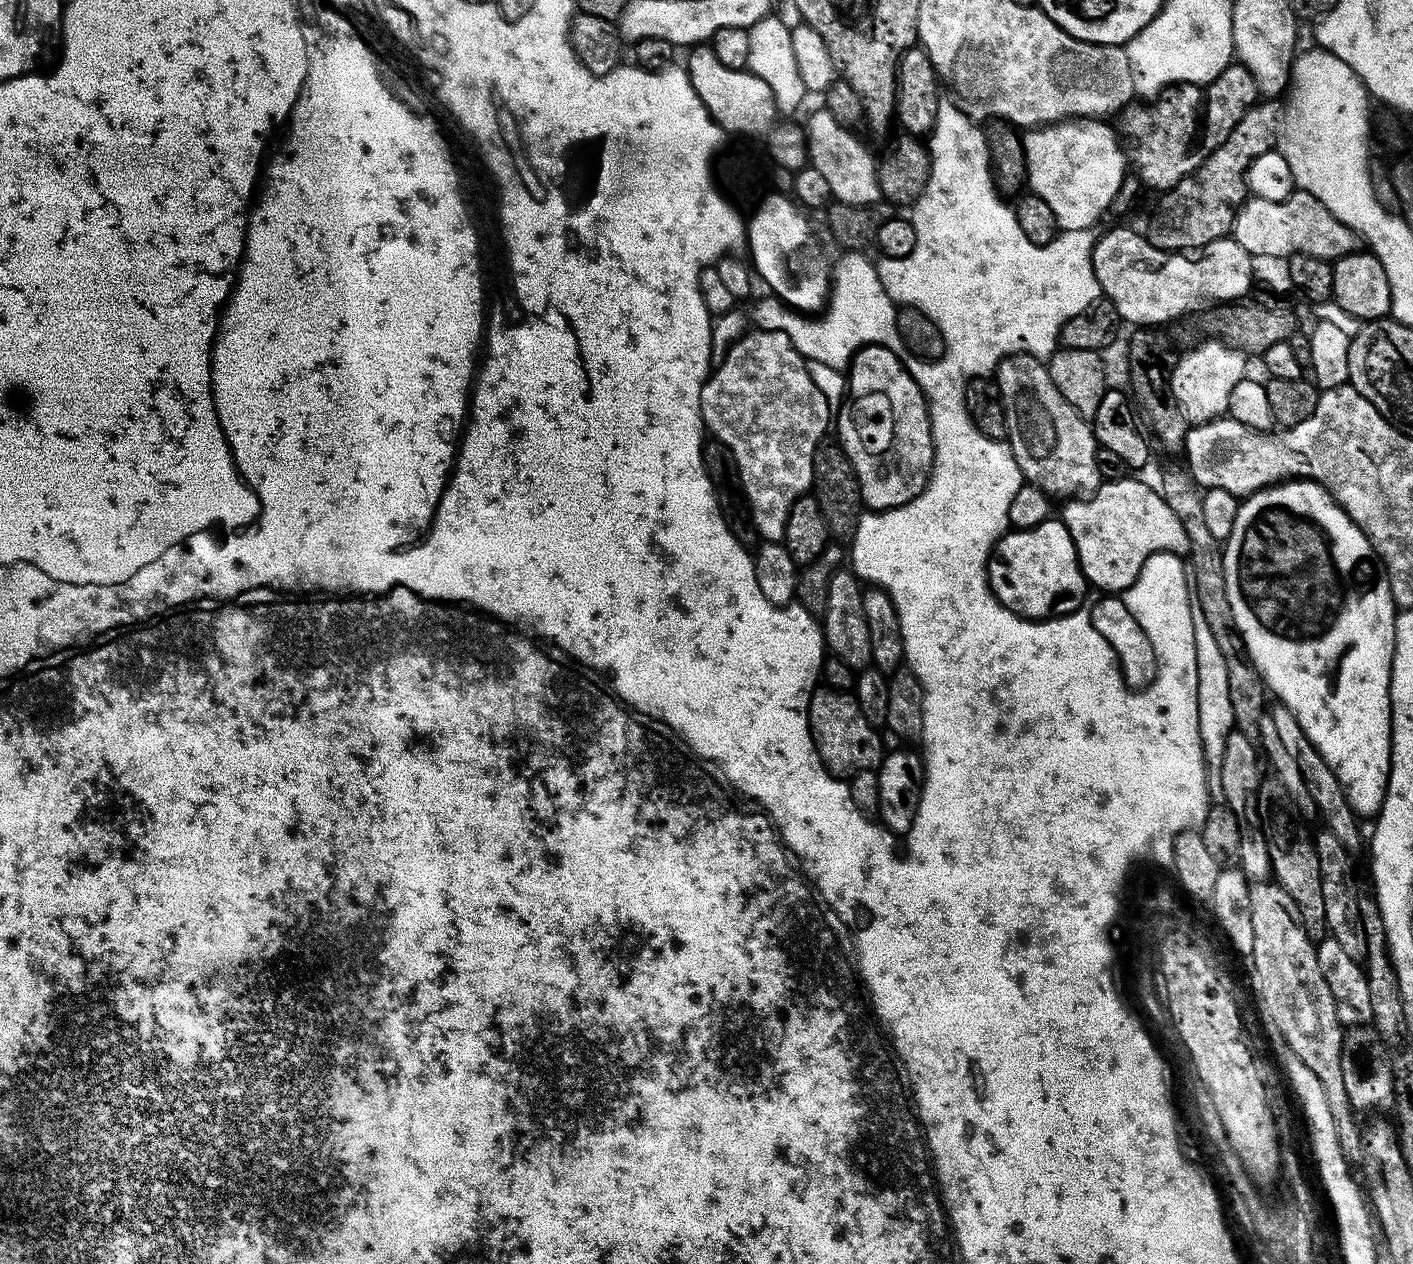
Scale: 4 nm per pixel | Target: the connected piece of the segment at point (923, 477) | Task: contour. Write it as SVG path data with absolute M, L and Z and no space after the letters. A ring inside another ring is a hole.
M868 344L867 347L860 349L855 356L852 357L850 367L847 369L848 375L848 401L840 408L840 417L835 417L834 428L840 431L838 443L844 449L844 453L848 455L848 461L854 466L856 477L860 483L860 499L869 509L887 510L889 508L897 508L903 504L912 501L921 490L928 485L928 476L932 473L932 461L936 458L936 451L932 445L932 427L930 426L930 418L928 417L928 401L924 398L924 392L917 384L916 379L912 377L911 371L906 367L894 362L898 358L897 353L883 348L877 344Z

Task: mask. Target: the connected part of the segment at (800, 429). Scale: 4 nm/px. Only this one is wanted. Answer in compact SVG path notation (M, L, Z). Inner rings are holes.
M751 330L732 344L724 361L715 365L702 390L702 418L705 429L732 455L735 475L750 513L752 527L764 542L783 541L786 518L796 499L812 487L814 454L825 439L824 431L830 428L828 396L816 385L809 361L790 342L784 332Z

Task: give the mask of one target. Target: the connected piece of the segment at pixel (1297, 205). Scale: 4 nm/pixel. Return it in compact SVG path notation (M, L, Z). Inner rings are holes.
M1293 191L1285 200L1261 200L1249 198L1238 211L1230 233L1238 246L1253 258L1259 256L1281 256L1287 258L1294 254L1306 254L1319 260L1335 262L1347 252L1357 251L1358 236L1346 227L1314 194Z

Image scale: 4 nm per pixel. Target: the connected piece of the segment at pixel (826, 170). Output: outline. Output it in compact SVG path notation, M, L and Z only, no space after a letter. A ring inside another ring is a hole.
M819 111L809 118L808 124L806 123L808 157L811 167L826 177L833 201L863 208L881 203L877 157L872 157L871 150L856 137L857 133L853 129L838 126L838 122L834 122L828 111Z

